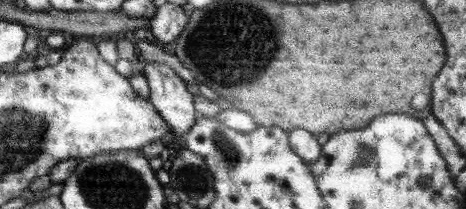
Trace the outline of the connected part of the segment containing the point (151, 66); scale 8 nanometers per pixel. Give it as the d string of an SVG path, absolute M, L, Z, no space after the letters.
M148 61L144 67L151 105L169 125L169 132L184 138L195 126L193 94L189 94L185 81L169 66L158 61Z

